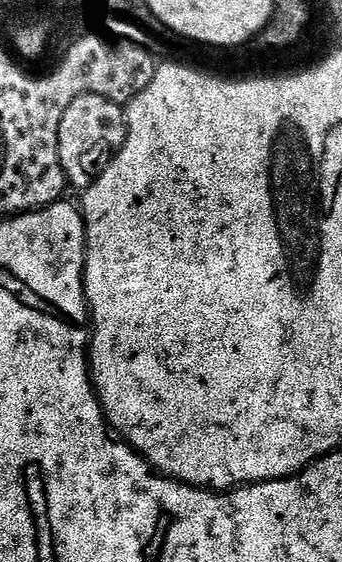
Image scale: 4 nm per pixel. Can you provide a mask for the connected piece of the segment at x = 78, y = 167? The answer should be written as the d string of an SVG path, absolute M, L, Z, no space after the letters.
M82 94L68 105L57 134L58 160L64 169L67 184L76 191L86 190L99 172L123 147L127 137L125 108L98 94Z

